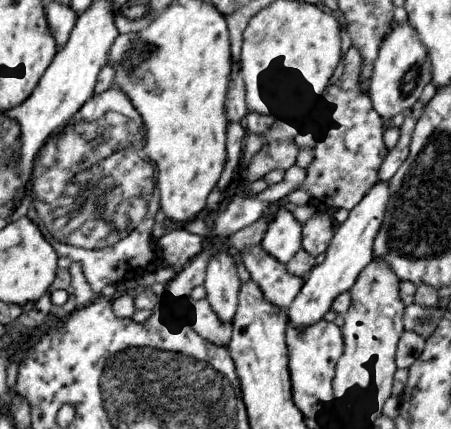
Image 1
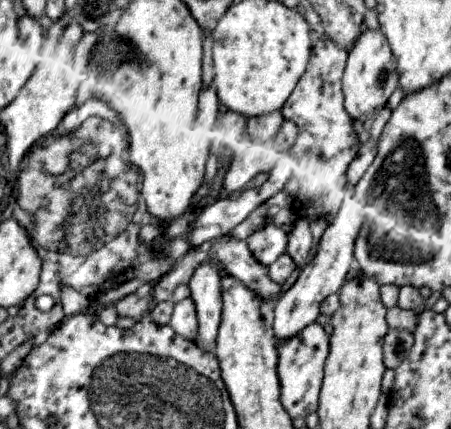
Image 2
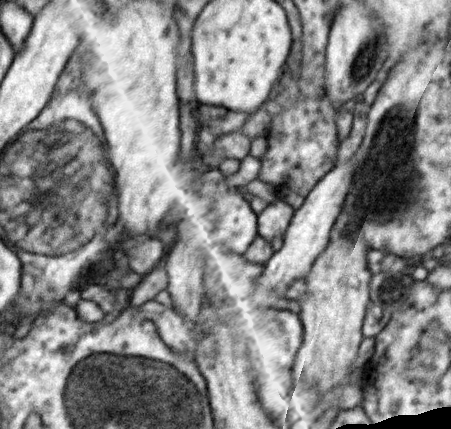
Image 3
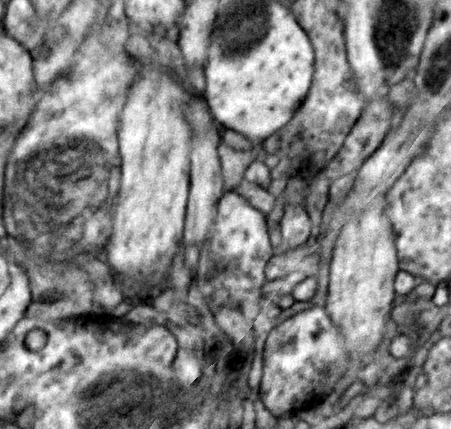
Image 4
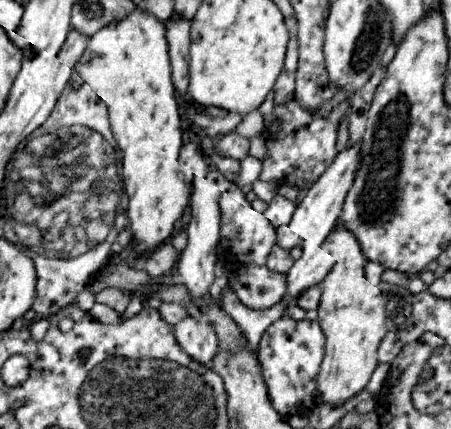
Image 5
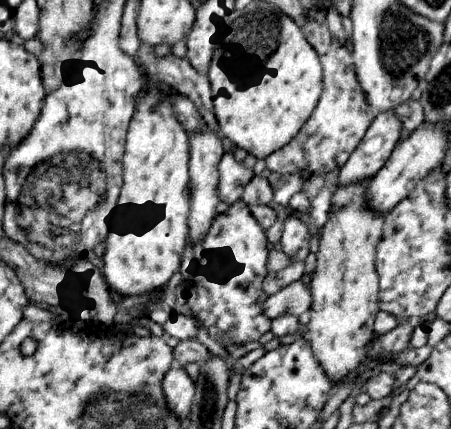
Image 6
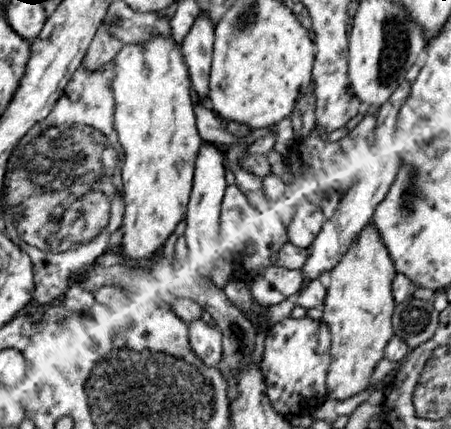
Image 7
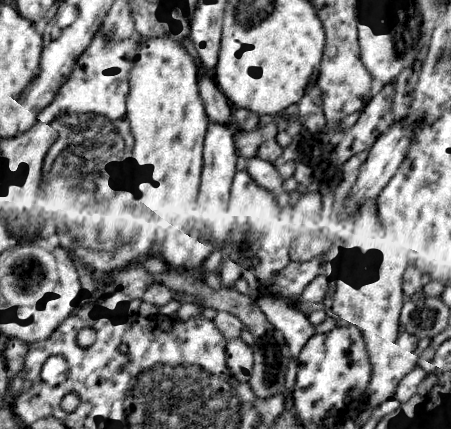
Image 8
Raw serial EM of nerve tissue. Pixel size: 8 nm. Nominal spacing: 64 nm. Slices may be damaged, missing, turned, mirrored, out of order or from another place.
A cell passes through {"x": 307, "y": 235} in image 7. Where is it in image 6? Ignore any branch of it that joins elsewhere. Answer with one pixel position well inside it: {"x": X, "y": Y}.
{"x": 295, "y": 240}

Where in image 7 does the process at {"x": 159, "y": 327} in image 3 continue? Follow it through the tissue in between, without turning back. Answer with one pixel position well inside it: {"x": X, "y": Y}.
{"x": 206, "y": 342}

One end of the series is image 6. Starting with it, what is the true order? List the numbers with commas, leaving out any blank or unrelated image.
6, 4, 8, 7, 5, 3, 1, 2

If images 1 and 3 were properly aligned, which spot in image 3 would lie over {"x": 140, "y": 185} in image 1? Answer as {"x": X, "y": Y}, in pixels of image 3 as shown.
{"x": 100, "y": 191}

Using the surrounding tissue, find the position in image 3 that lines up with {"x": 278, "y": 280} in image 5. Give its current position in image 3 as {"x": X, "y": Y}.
{"x": 258, "y": 269}

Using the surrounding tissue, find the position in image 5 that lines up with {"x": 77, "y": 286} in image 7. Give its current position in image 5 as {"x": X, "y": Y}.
{"x": 81, "y": 289}

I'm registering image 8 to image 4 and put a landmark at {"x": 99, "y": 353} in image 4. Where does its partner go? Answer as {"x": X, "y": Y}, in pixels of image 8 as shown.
{"x": 149, "y": 350}

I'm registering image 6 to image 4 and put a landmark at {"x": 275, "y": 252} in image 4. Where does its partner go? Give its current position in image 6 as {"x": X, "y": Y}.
{"x": 274, "y": 268}

